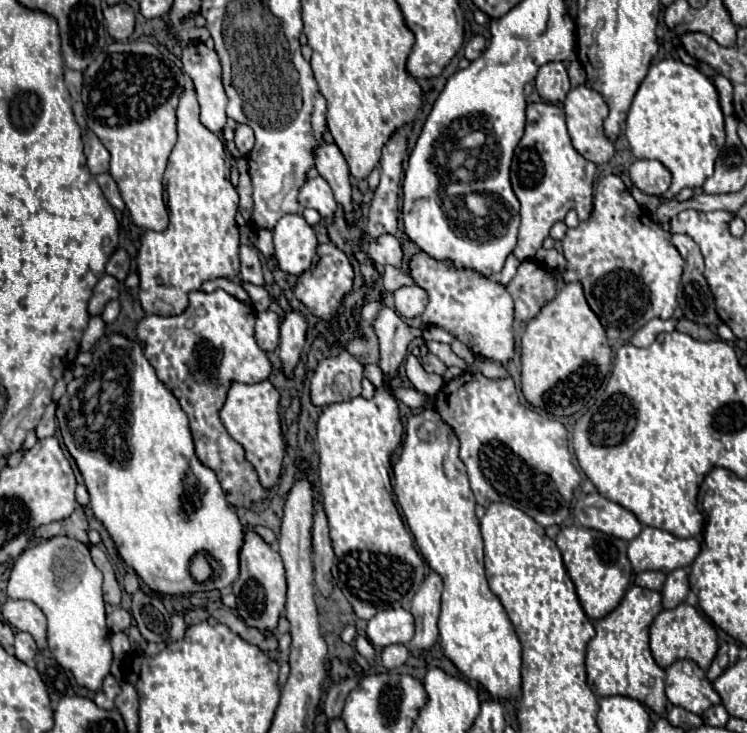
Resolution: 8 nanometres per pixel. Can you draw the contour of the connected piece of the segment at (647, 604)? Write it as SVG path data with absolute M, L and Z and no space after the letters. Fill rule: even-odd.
M632 584L622 602L604 618L596 622L596 636L588 642L586 650L586 672L588 672L588 686L596 696L628 696L640 700L654 712L666 710L666 694L664 694L664 670L654 662L650 646L648 646L648 632L650 624L656 614L662 610L660 592L648 590L642 586Z

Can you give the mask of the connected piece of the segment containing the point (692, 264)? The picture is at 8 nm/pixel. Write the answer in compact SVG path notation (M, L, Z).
M672 234L672 244L678 248L686 262L682 274L682 290L678 292L678 304L684 316L702 326L720 326L716 300L712 298L712 290L704 278L704 260L698 244L686 234Z

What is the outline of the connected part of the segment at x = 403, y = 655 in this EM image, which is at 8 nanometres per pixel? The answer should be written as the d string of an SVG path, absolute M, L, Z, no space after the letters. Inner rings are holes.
M392 644L386 646L382 652L382 664L384 668L398 668L408 660L408 648L404 644Z

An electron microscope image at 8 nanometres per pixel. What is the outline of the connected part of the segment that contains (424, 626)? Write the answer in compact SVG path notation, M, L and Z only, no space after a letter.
M430 572L416 596L412 598L412 616L416 620L416 634L410 640L408 648L412 656L420 656L422 650L428 650L438 640L438 616L440 616L440 594L442 594L442 578L436 572Z

